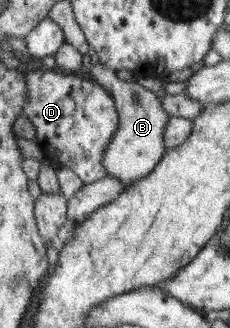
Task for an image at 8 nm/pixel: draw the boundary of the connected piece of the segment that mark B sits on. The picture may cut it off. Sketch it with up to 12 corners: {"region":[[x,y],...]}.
{"region":[[98,62],[96,83],[113,94],[121,118],[102,153],[107,177],[129,185],[168,152],[170,119],[140,82]]}

